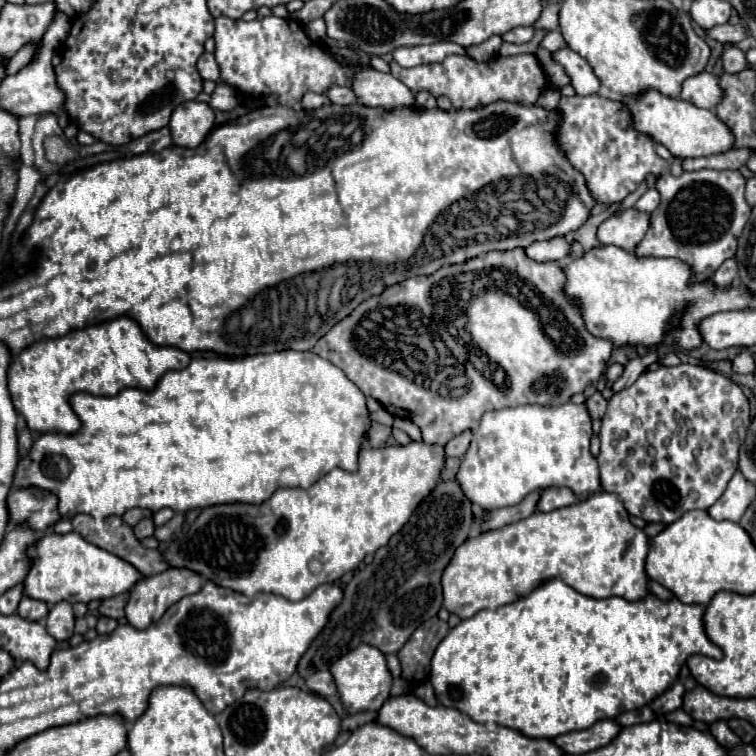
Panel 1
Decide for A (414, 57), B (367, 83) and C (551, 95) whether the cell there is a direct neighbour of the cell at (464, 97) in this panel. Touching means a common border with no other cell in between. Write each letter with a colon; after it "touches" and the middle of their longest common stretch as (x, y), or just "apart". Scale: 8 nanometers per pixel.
A: touches (428, 63)
B: touches (402, 82)
C: touches (541, 94)

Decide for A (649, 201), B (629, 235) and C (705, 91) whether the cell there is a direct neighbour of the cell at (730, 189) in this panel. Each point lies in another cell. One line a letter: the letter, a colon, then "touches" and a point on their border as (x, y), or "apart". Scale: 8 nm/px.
A: touches (659, 200)
B: touches (645, 234)
C: apart

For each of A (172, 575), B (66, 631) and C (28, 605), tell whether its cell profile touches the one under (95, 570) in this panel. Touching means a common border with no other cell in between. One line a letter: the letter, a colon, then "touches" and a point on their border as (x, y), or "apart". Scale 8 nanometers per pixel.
A: touches (135, 584)
B: touches (60, 601)
C: touches (37, 599)

